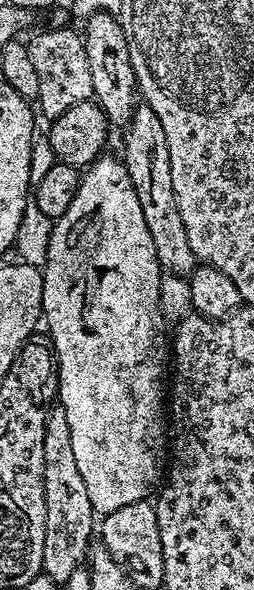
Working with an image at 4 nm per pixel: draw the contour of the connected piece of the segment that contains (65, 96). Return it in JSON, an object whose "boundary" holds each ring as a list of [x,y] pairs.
{"boundary":[[[68,26],[66,28],[52,28],[48,27],[46,29],[47,32],[43,32],[40,36],[35,36],[32,40],[29,40],[27,44],[27,50],[29,52],[29,57],[33,60],[34,69],[37,70],[38,75],[38,85],[40,86],[40,94],[37,99],[37,108],[39,106],[40,110],[47,115],[47,118],[54,118],[56,116],[60,116],[61,114],[65,114],[65,110],[69,110],[69,106],[77,106],[81,102],[85,102],[86,100],[91,100],[94,97],[94,88],[93,88],[93,79],[92,74],[90,73],[89,68],[89,60],[86,58],[86,48],[83,45],[83,36],[77,31],[77,33],[73,30],[74,27]]]}

